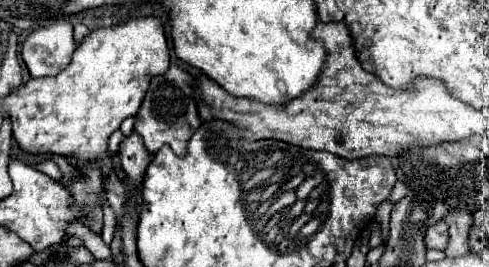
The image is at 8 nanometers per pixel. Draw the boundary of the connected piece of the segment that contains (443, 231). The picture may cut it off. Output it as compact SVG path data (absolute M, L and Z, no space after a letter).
M440 221L426 231L426 247L444 251L446 245L448 245L448 225L444 221Z

